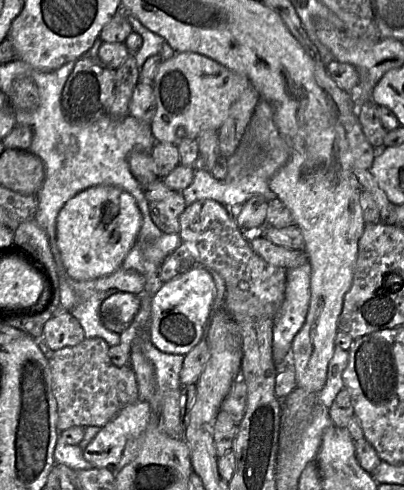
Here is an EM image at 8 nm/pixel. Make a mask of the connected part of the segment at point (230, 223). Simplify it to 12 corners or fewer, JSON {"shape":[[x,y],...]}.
{"shape":[[187,205],[180,236],[225,281],[225,309],[274,318],[287,269],[251,247],[235,211]]}

